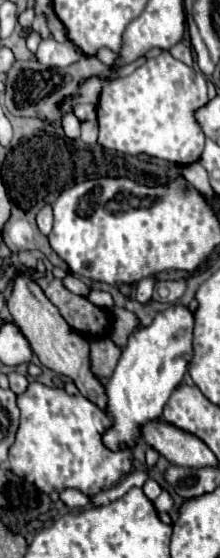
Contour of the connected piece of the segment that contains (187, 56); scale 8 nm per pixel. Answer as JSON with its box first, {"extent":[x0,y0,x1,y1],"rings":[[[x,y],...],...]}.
{"extent":[169,43,193,65],"rings":[[[177,43],[177,45],[173,45],[173,47],[169,49],[169,53],[171,53],[175,59],[183,61],[185,65],[193,65],[193,55],[191,55],[191,49],[189,49],[185,43]]]}

